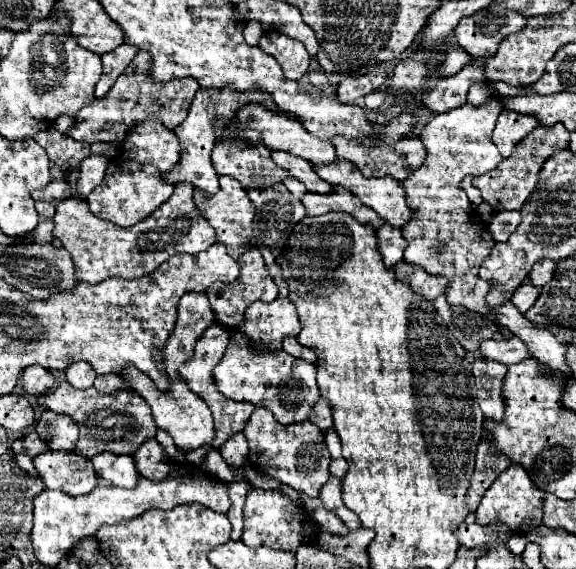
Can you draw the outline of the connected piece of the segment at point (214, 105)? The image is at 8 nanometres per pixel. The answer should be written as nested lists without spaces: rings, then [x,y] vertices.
[[[224,87],[220,91],[198,91],[190,109],[188,109],[186,121],[174,129],[174,133],[180,139],[180,147],[182,147],[180,163],[170,173],[164,173],[162,179],[172,183],[172,185],[180,183],[180,181],[186,181],[186,183],[192,183],[192,187],[196,187],[196,189],[216,193],[218,191],[218,175],[216,175],[216,171],[212,167],[212,161],[210,161],[210,153],[212,153],[212,147],[214,147],[214,127],[212,125],[214,125],[216,119],[232,119],[232,115],[244,103],[264,103],[272,111],[278,111],[276,105],[272,103],[272,99],[264,91],[236,93],[236,91],[230,91],[230,87]]]

